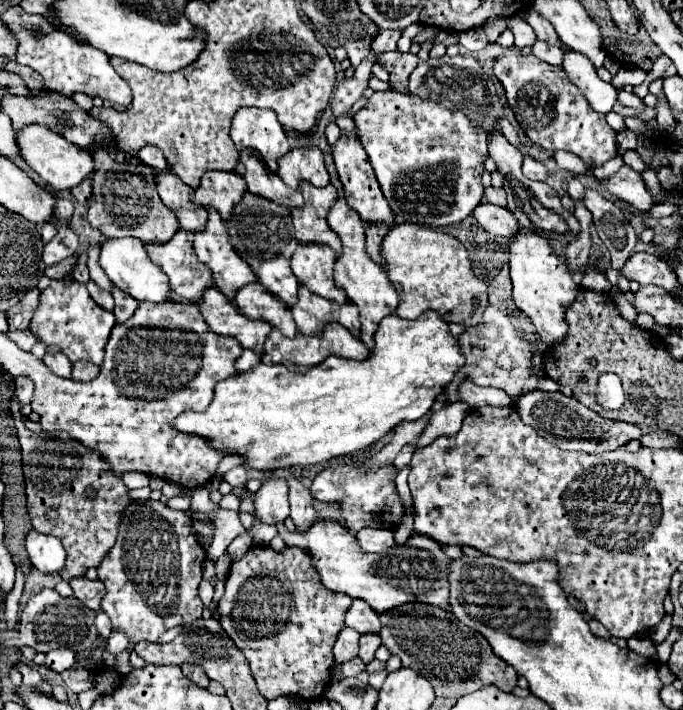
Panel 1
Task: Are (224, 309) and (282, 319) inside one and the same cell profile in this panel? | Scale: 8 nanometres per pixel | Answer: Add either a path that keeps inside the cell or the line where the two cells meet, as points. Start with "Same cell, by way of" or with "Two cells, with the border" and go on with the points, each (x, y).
Two cells, with the border (233, 301), (238, 307), (238, 312), (242, 313), (242, 316), (246, 316), (250, 320), (263, 320), (271, 324), (273, 328)

